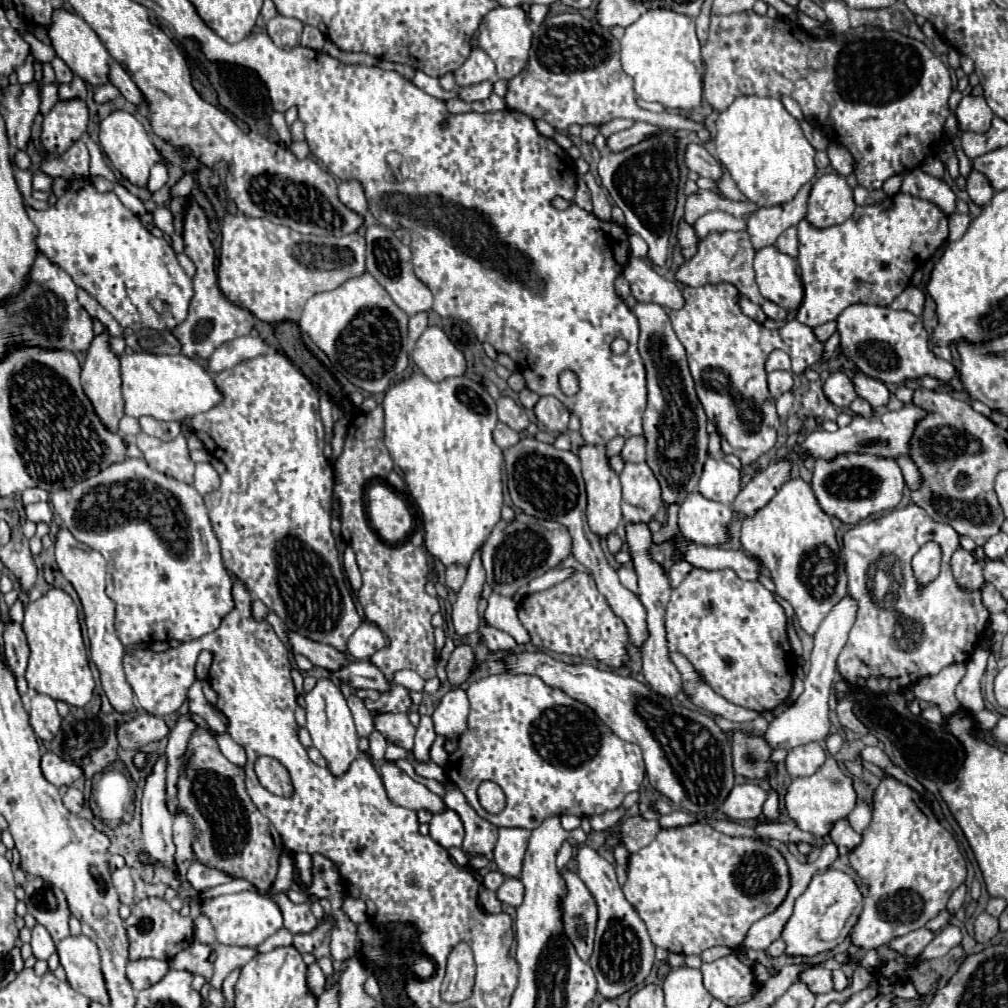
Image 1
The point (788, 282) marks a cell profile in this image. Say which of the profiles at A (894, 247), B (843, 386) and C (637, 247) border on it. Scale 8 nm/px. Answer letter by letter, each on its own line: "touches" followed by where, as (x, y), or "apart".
A: touches (802, 283)
B: apart
C: apart

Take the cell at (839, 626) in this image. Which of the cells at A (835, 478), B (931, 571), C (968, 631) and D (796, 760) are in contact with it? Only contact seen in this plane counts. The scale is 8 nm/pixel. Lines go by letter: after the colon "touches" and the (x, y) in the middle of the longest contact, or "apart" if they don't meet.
A: apart
B: apart
C: touches (849, 630)
D: touches (804, 744)

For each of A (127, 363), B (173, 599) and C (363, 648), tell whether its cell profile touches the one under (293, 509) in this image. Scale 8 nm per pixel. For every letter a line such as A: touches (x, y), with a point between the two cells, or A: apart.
A: touches (213, 406)
B: touches (216, 537)
C: touches (352, 634)

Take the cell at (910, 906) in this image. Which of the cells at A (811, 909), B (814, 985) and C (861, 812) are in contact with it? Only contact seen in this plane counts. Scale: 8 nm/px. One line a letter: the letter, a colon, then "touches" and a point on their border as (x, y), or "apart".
A: touches (858, 916)
B: apart
C: touches (870, 819)

